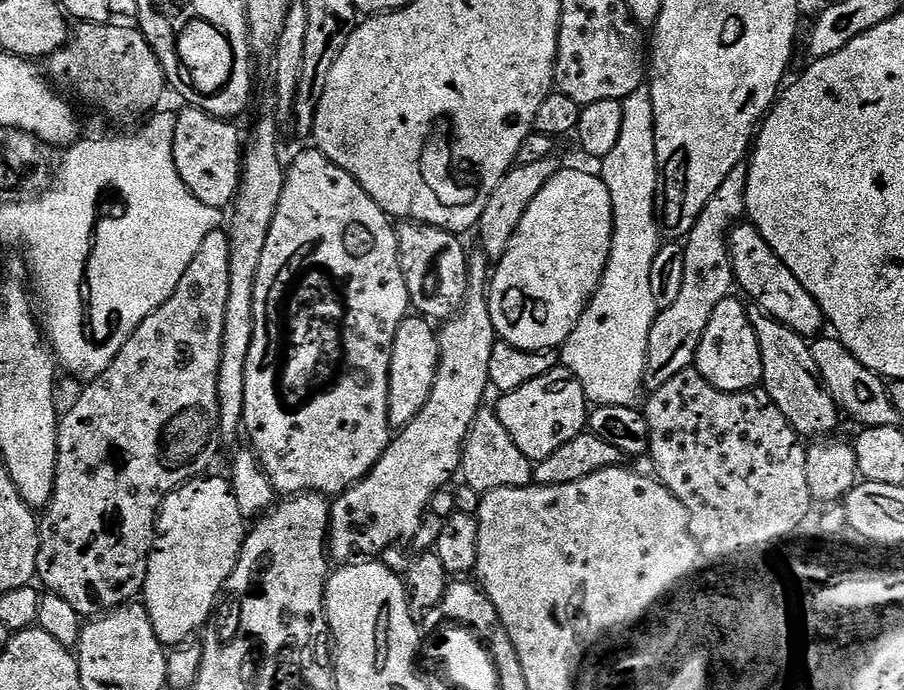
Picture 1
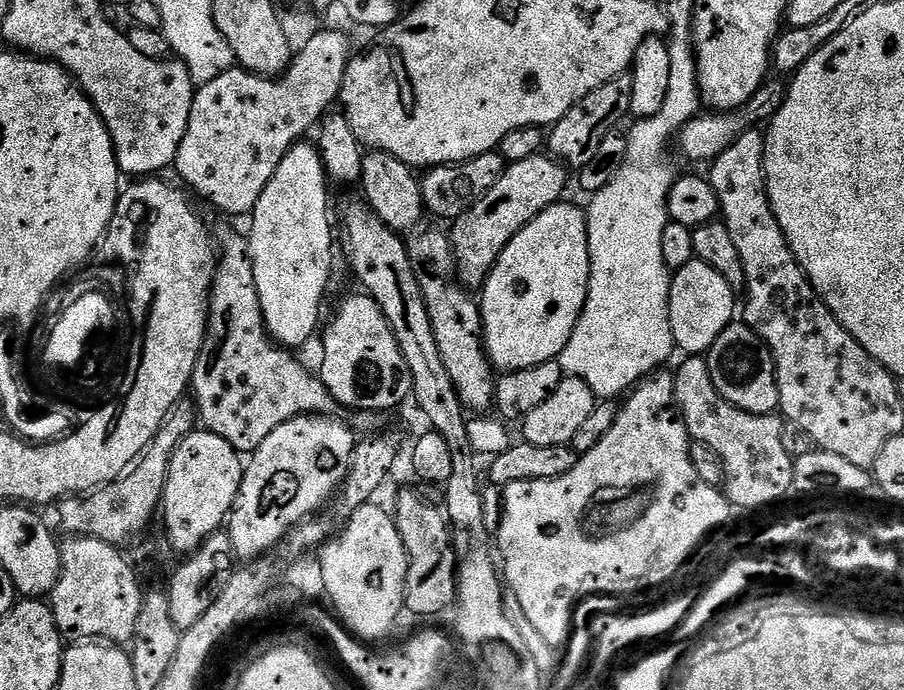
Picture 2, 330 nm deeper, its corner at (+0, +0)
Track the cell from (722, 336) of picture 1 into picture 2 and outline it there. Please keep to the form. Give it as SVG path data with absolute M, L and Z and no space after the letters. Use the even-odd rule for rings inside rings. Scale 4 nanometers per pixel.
M728 324L710 346L706 359L710 366L710 378L714 378L714 386L718 386L718 394L722 394L726 402L738 406L738 410L746 410L759 416L771 416L779 409L776 360L766 342L762 342L762 338L749 324Z

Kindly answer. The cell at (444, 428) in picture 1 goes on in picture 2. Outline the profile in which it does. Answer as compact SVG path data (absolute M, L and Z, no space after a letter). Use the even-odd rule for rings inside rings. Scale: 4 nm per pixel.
M548 154L508 164L502 178L494 182L491 190L456 217L450 228L450 239L456 255L456 278L463 287L469 290L483 289L497 258L502 250L506 250L514 234L522 231L535 216L542 214L542 210L565 199L568 175L569 169Z

